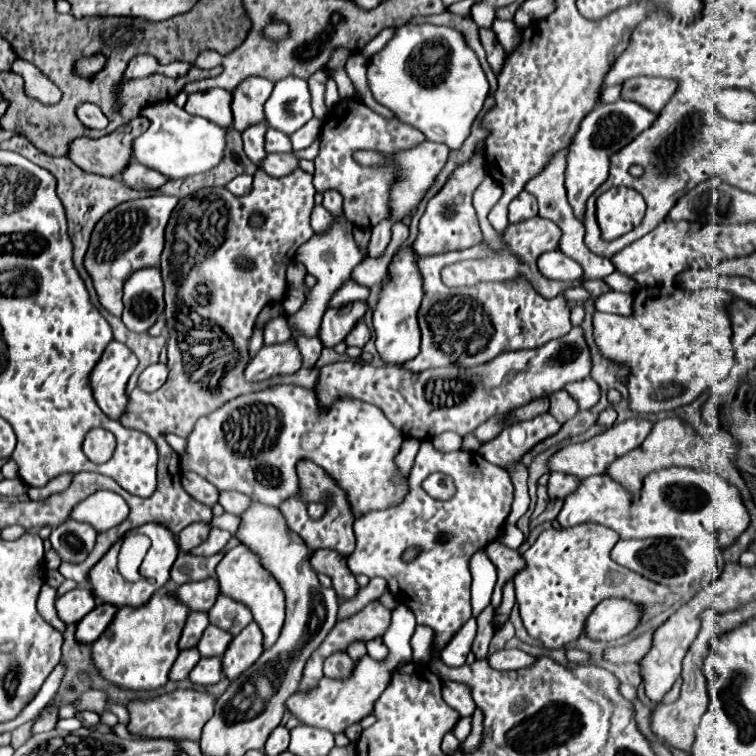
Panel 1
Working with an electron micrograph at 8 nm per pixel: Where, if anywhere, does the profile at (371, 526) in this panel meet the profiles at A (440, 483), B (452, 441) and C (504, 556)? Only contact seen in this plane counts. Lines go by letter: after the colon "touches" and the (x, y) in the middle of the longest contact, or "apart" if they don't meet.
A: touches (444, 476)
B: touches (441, 450)
C: touches (491, 542)

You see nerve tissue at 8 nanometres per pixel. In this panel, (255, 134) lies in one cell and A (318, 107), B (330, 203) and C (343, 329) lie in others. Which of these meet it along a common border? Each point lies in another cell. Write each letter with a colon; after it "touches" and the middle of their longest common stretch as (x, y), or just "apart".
A: apart
B: apart
C: apart

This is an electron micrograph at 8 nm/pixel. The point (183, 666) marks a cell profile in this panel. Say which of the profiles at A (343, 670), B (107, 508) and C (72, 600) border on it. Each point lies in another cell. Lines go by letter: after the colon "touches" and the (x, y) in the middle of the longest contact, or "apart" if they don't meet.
A: apart
B: apart
C: apart

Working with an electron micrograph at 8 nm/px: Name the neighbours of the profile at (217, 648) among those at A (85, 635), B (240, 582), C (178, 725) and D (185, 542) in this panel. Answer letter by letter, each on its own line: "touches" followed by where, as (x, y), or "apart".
A: apart
B: apart
C: apart
D: apart

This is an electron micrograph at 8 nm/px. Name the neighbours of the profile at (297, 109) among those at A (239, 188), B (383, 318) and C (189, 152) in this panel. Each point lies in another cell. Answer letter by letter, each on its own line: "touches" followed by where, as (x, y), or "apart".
A: apart
B: apart
C: apart

